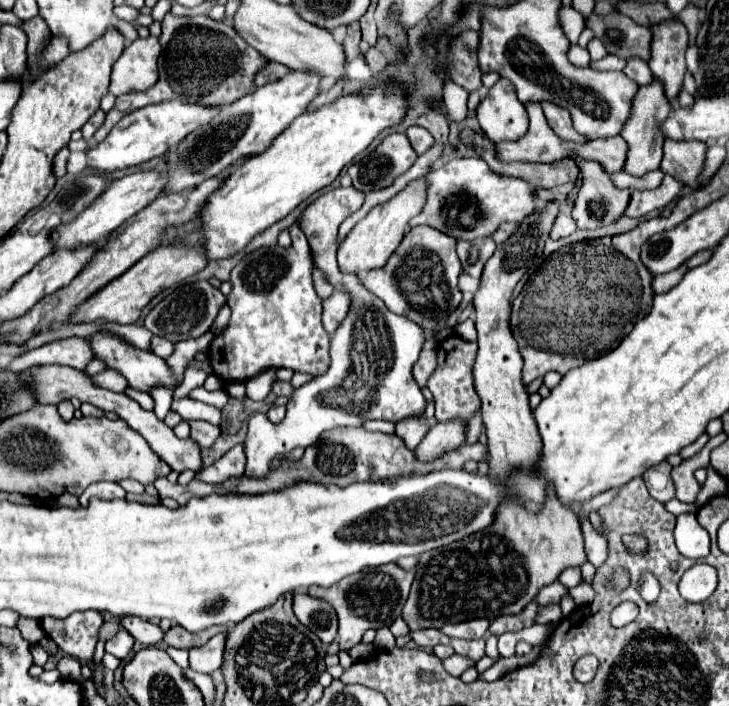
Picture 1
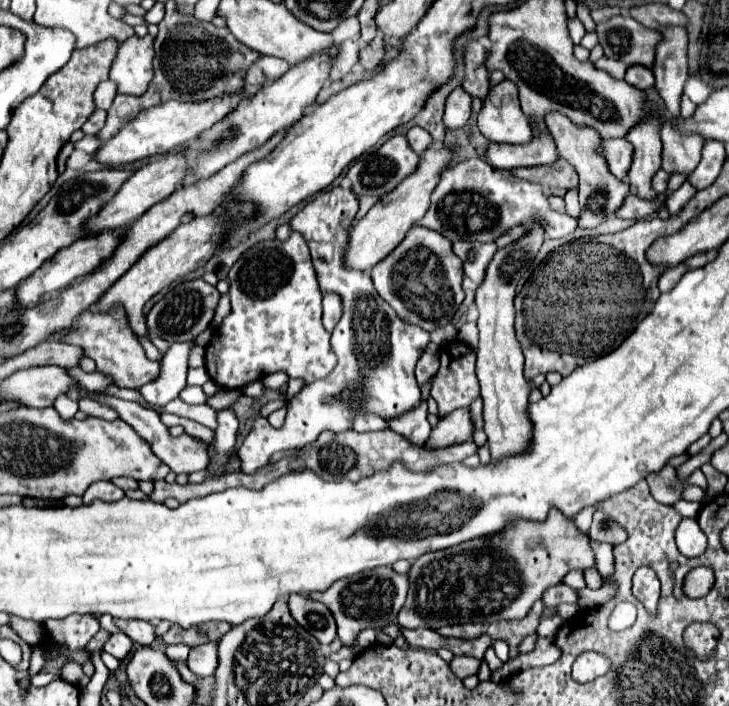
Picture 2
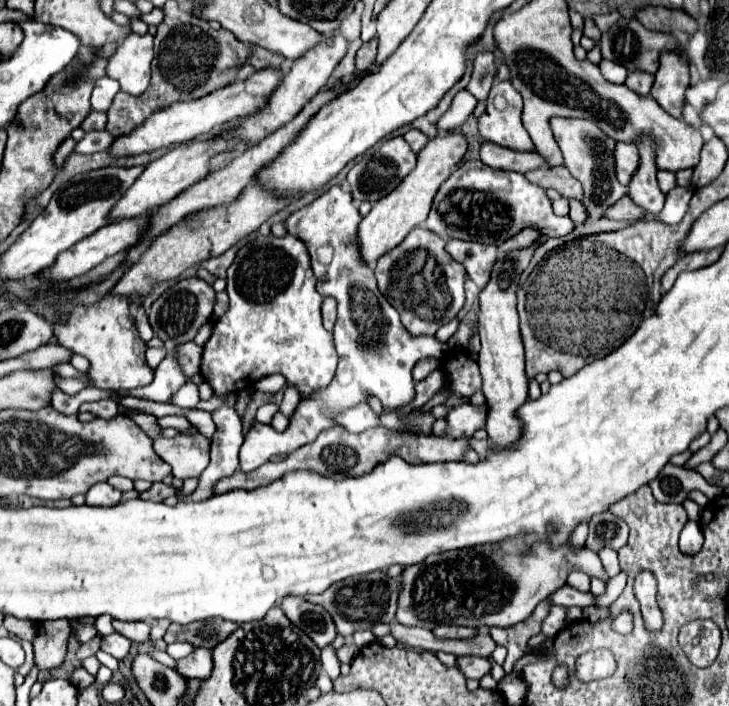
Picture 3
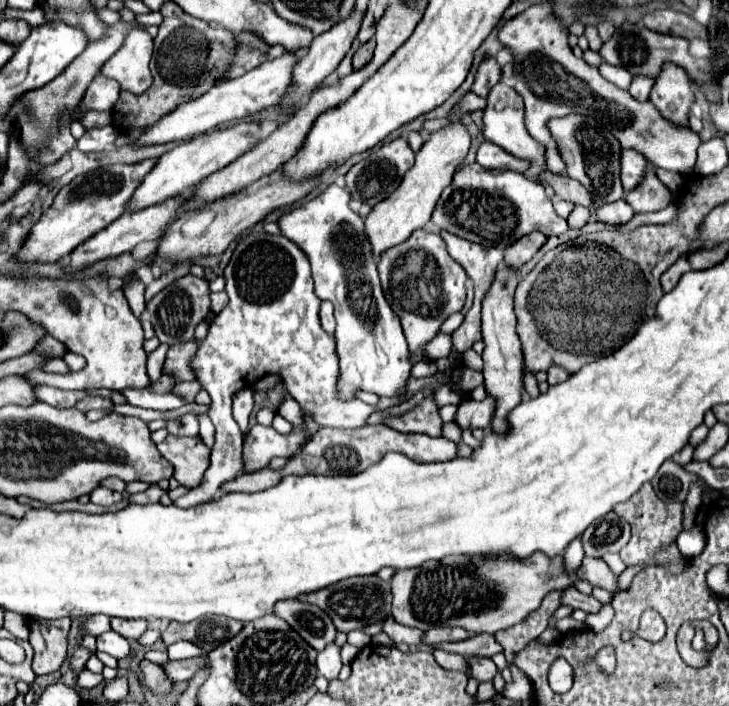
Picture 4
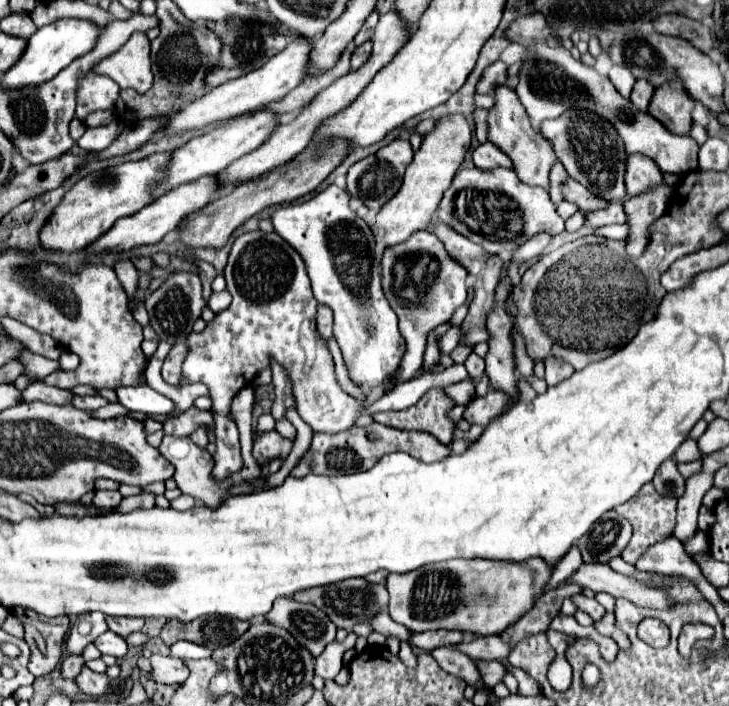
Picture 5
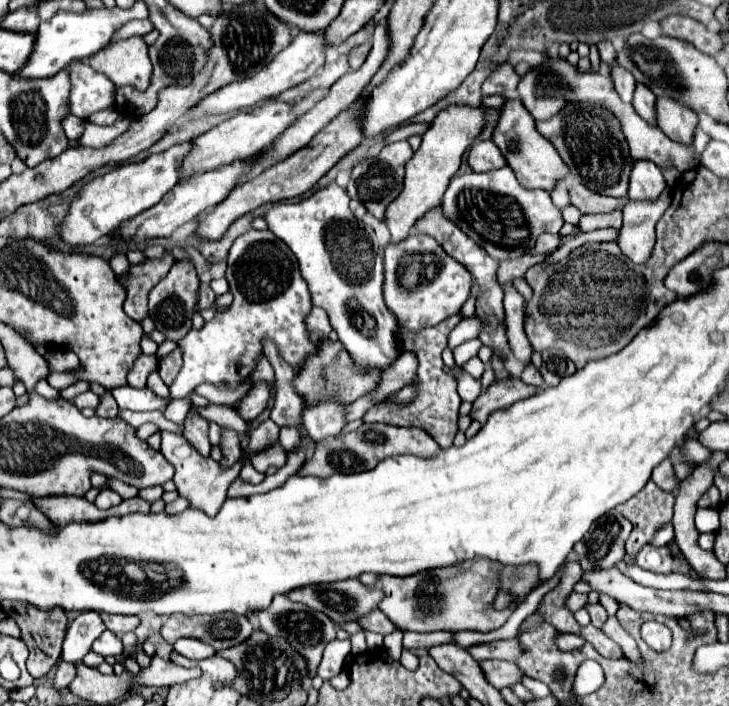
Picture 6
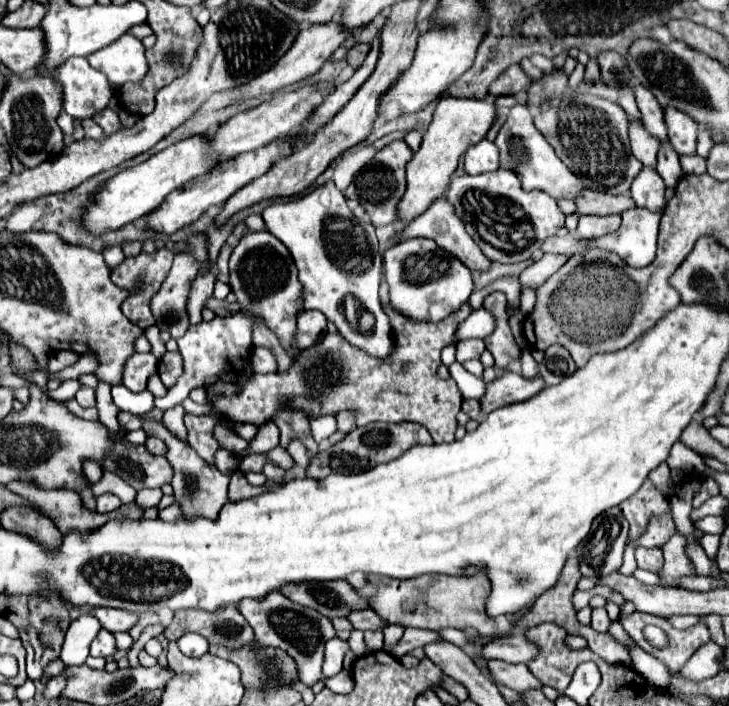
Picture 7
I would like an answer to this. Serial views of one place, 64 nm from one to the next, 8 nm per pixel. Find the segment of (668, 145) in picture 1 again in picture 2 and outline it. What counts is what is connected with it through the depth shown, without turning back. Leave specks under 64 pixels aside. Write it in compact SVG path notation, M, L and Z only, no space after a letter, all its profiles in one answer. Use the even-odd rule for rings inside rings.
M664 118L662 124L662 170L668 174L684 174L690 176L692 170L696 170L696 164L700 162L704 140L700 136L684 136L670 128L670 120Z

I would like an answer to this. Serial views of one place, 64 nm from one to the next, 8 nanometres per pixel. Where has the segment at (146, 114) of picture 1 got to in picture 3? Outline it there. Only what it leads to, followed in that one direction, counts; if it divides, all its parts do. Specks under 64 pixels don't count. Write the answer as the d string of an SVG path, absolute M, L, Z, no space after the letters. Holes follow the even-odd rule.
M262 70L252 74L248 80L238 80L226 88L220 88L216 92L212 92L210 96L204 96L200 100L192 100L192 102L176 102L170 104L168 108L160 108L156 110L152 116L148 116L148 120L144 124L138 124L132 132L116 138L112 142L112 146L108 148L108 154L114 158L122 158L122 156L138 156L138 154L146 154L146 152L154 152L160 148L172 148L178 146L182 142L190 142L202 134L208 134L214 130L214 126L222 126L238 116L256 112L256 108L260 108L268 94L280 84L282 78L282 70Z

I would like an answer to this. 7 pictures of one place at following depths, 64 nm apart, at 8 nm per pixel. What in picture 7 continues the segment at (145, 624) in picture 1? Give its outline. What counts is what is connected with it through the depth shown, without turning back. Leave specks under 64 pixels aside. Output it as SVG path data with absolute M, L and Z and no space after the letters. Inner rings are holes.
M90 608L90 614L94 614L102 628L106 628L108 632L116 634L116 632L128 632L136 622L138 622L138 614L134 612L126 612L126 610L114 610L114 608Z

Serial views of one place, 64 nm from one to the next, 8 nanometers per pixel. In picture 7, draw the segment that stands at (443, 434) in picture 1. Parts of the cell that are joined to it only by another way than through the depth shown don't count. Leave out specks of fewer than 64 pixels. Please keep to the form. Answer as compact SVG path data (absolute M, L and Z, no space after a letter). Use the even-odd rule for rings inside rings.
M502 372L494 382L490 382L486 386L486 394L484 394L484 398L480 398L480 412L484 416L496 408L528 400L528 398L536 396L542 388L544 388L542 378L526 380L520 374Z

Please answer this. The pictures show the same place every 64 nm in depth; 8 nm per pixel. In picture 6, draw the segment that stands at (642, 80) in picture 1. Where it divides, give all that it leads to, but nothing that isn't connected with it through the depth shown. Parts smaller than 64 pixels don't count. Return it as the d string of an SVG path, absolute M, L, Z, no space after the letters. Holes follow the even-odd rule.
M636 84L636 90L634 90L634 100L632 100L632 106L636 108L636 112L640 112L640 116L644 120L652 120L656 122L654 118L654 92L646 86L646 84Z

